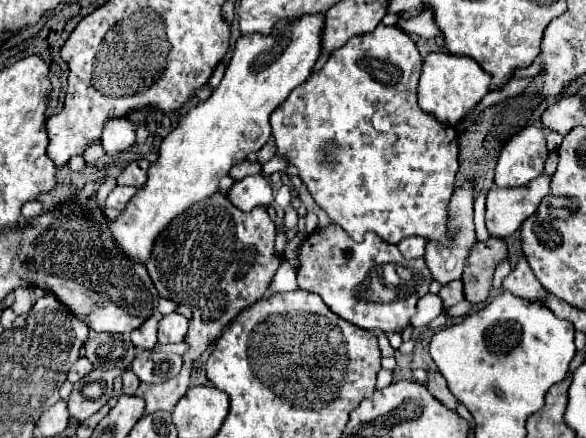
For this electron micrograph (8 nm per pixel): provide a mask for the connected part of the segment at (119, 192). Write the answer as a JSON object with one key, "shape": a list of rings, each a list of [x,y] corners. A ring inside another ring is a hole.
{"shape":[[[114,187],[112,193],[110,193],[108,199],[106,199],[106,207],[112,207],[112,209],[122,211],[122,209],[126,207],[126,203],[130,201],[130,197],[132,197],[136,191],[138,191],[136,187]]]}

